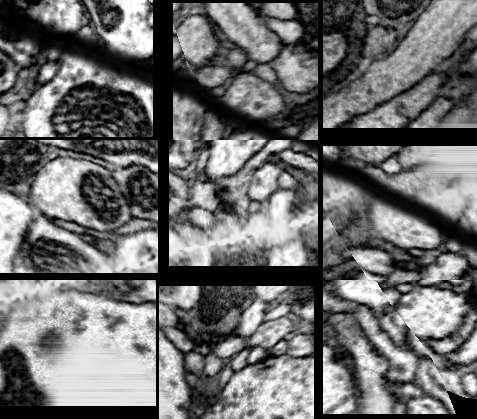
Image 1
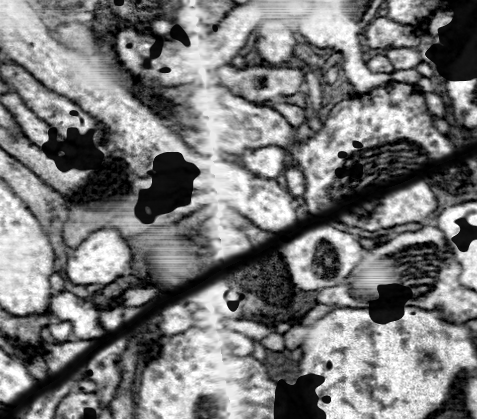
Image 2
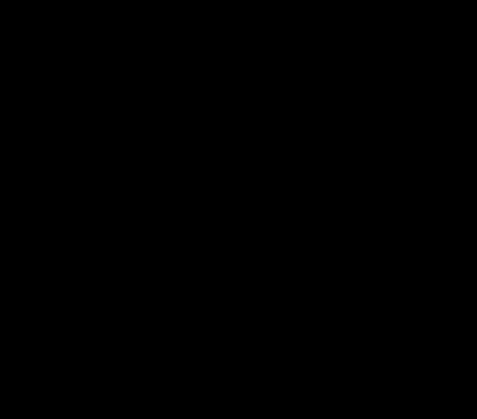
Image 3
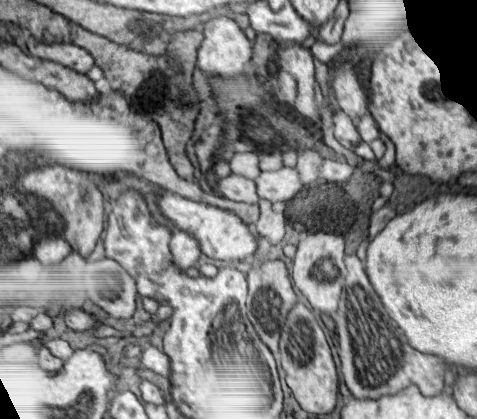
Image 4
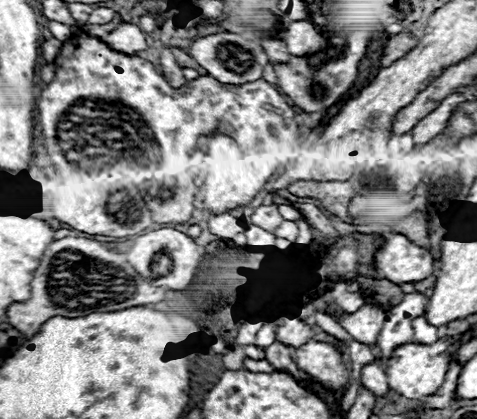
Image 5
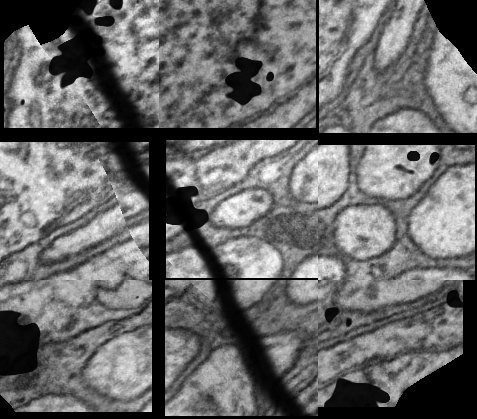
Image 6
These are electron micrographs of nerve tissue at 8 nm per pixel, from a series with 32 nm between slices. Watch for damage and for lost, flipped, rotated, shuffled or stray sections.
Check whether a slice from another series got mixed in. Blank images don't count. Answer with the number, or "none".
6

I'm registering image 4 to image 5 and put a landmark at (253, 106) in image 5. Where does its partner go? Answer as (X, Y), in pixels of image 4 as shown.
(134, 245)

